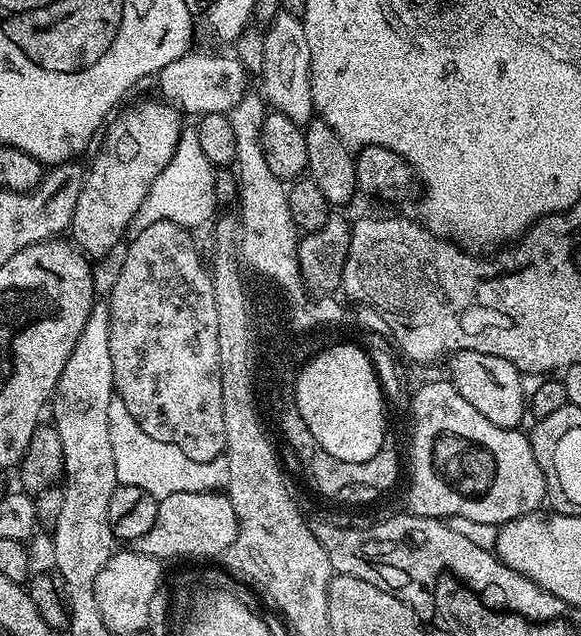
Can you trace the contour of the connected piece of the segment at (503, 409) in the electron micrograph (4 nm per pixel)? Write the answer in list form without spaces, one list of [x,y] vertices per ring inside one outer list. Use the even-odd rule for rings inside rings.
[[[460,350],[453,352],[450,361],[454,388],[460,397],[464,397],[464,401],[468,401],[468,405],[476,405],[476,410],[483,417],[488,417],[492,425],[517,428],[521,424],[518,422],[522,414],[525,416],[528,411],[528,397],[520,393],[520,377],[523,372],[512,365],[512,361],[504,361],[504,357],[492,357],[492,353]]]

